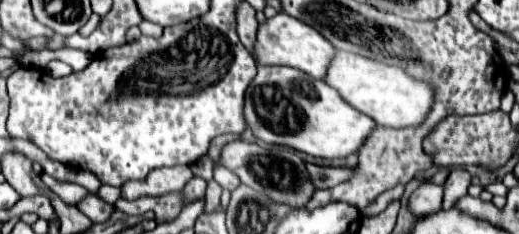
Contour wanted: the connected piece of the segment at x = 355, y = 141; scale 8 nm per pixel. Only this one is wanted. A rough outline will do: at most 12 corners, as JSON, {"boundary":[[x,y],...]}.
{"boundary":[[259,67],[245,93],[257,139],[321,159],[377,127],[333,87]]}

